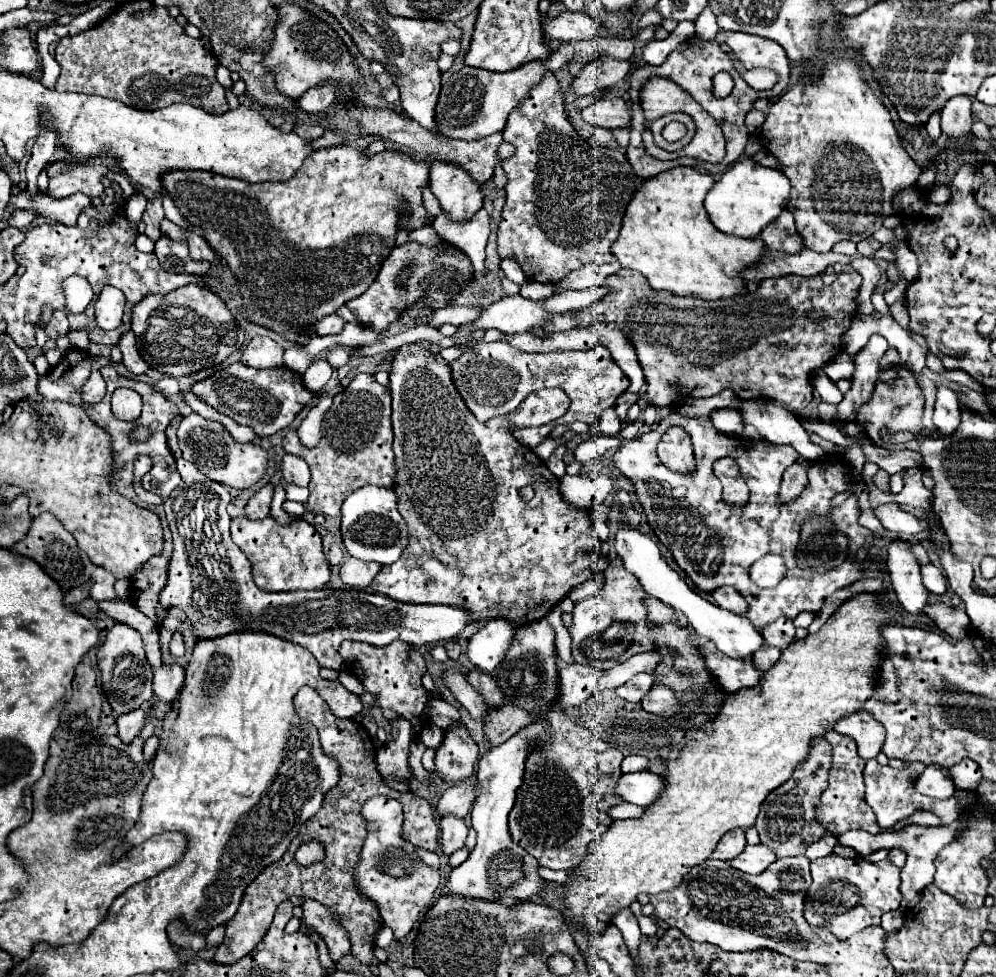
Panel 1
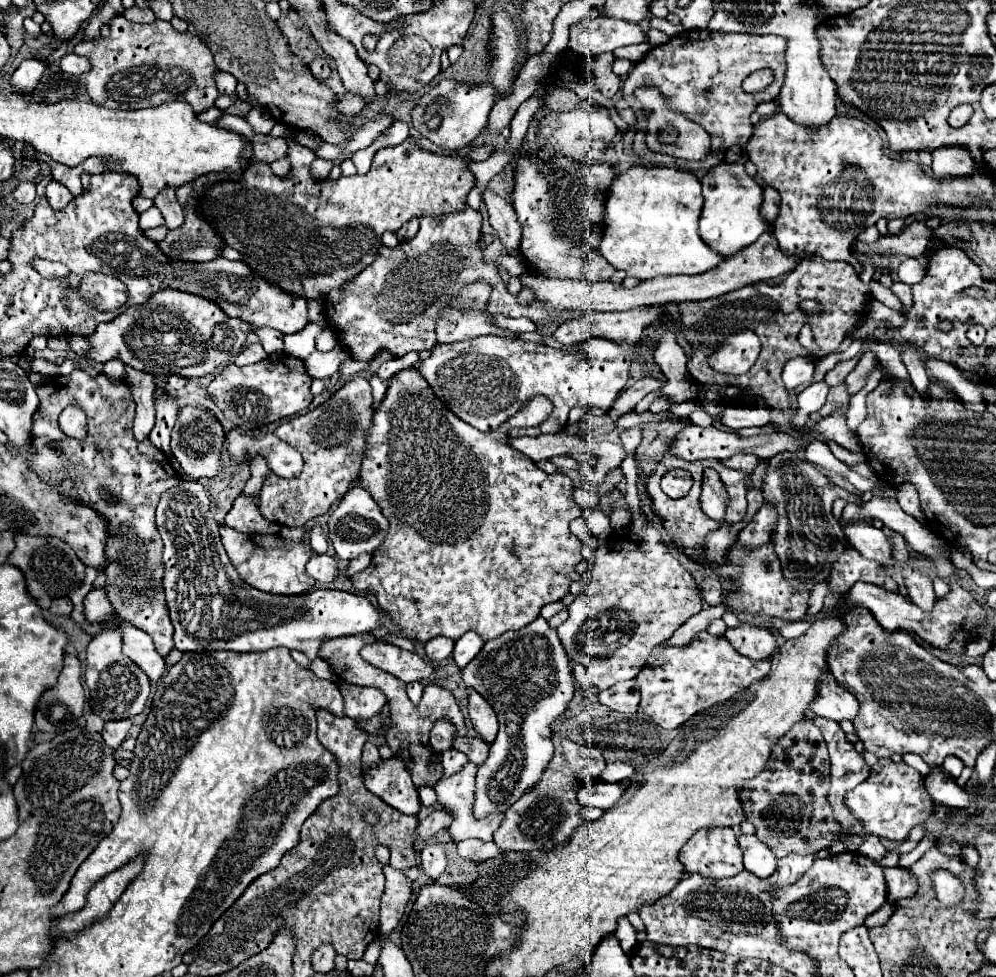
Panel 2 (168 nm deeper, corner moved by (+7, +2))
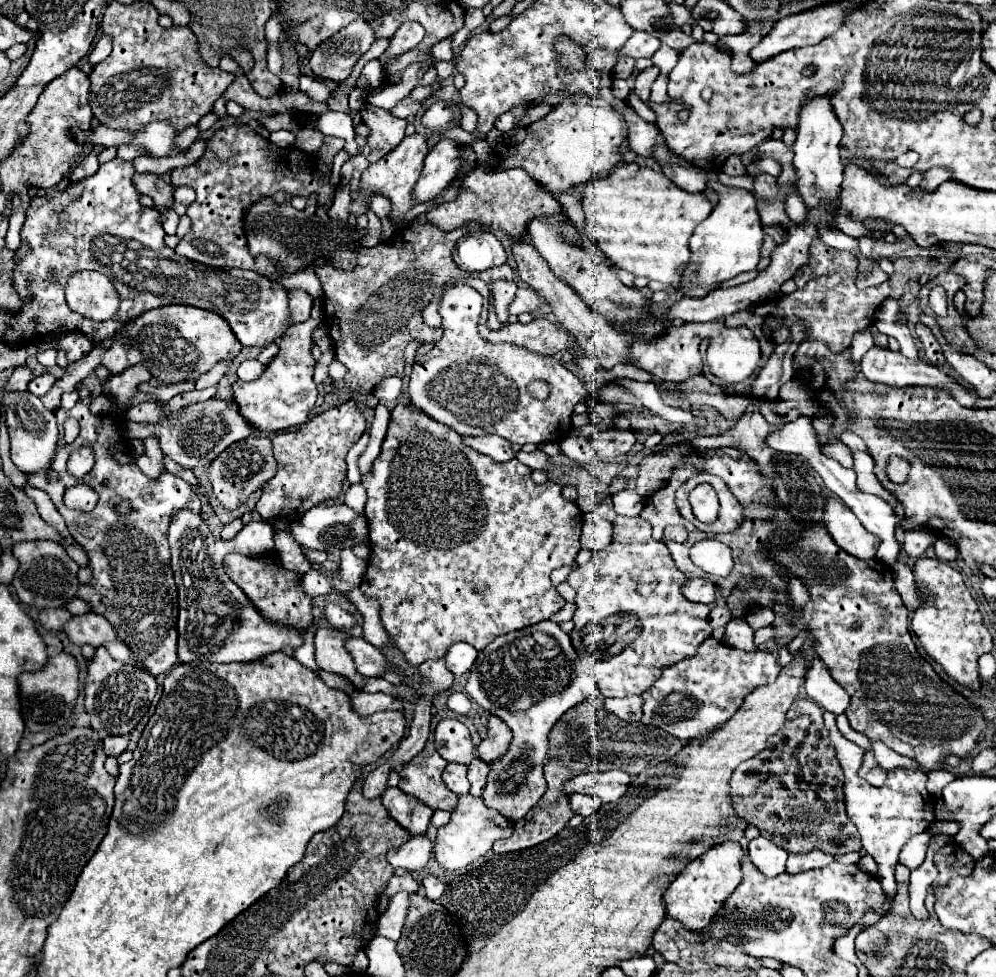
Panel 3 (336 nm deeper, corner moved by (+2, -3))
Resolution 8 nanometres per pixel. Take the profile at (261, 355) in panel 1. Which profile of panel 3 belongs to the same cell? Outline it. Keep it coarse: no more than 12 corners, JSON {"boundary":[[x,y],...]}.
{"boundary":[[245,360],[237,368],[243,382],[257,380],[265,366],[259,360]]}

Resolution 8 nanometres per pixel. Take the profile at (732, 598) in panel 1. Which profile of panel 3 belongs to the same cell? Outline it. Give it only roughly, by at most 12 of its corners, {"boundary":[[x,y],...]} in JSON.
{"boundary":[[689,578],[683,596],[711,604],[717,586],[707,578]]}

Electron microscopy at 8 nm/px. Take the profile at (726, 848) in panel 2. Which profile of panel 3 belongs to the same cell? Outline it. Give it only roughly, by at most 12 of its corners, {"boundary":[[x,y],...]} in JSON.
{"boundary":[[737,842],[689,862],[663,894],[667,918],[703,930],[741,880]]}

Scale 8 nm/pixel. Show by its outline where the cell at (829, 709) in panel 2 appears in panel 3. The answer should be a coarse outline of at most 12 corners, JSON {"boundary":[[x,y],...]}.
{"boundary":[[819,658],[809,664],[805,690],[813,702],[843,714],[847,692]]}

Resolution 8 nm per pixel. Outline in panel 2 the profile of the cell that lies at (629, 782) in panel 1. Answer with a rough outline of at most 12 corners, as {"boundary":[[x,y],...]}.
{"boundary":[[598,783],[578,791],[584,807],[608,809],[618,803],[624,783]]}

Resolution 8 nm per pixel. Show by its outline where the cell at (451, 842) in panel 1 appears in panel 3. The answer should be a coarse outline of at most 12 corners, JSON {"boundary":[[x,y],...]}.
{"boundary":[[427,876],[423,880],[423,894],[437,900],[445,886],[439,878]]}

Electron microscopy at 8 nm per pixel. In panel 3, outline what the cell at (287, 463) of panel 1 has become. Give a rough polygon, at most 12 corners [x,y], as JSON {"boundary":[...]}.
{"boundary":[[249,436],[209,464],[213,494],[237,510],[277,472],[271,440]]}

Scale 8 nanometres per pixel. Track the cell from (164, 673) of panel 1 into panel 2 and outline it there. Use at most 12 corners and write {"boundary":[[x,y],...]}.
{"boundary":[[126,621],[122,651],[152,683],[166,673],[150,635]]}

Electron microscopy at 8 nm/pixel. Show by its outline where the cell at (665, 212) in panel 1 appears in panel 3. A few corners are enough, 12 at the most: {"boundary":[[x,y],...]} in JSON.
{"boundary":[[663,172],[591,180],[587,236],[617,268],[671,286],[713,210]]}

